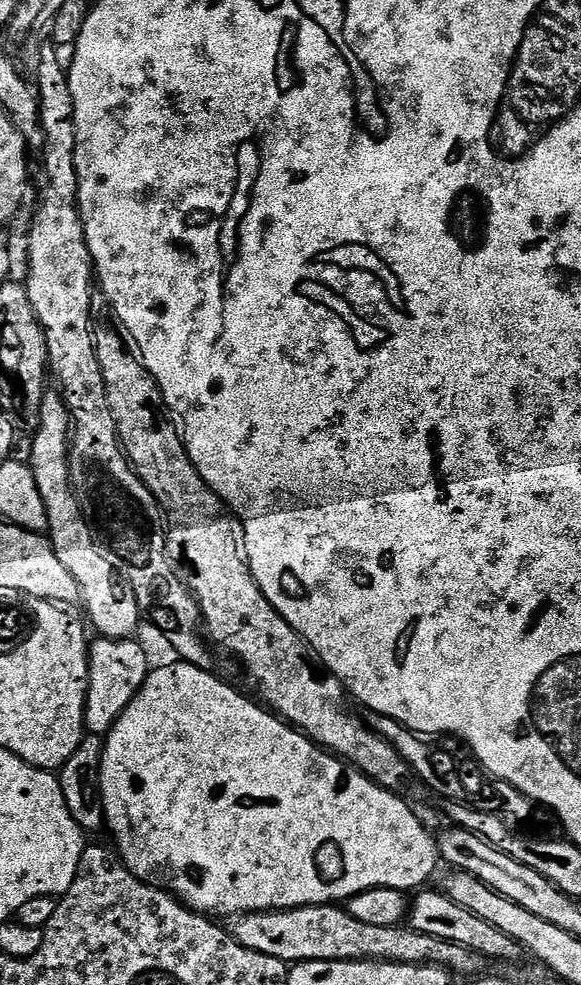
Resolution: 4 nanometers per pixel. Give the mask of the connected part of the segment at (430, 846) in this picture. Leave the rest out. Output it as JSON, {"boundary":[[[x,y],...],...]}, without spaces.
{"boundary":[[[183,662],[175,663],[168,664],[165,668],[153,667],[149,671],[146,682],[136,692],[136,697],[132,699],[130,706],[126,706],[104,740],[104,753],[100,759],[100,802],[104,805],[107,831],[112,831],[112,836],[116,839],[118,859],[130,870],[130,874],[176,897],[179,903],[194,912],[217,912],[220,916],[228,916],[227,918],[239,918],[249,912],[285,912],[287,908],[312,908],[316,904],[336,906],[371,888],[393,888],[408,894],[427,885],[424,883],[435,874],[436,864],[441,863],[440,852],[436,848],[436,836],[424,829],[423,822],[412,813],[405,797],[387,792],[359,768],[352,767],[339,756],[321,748],[255,699],[247,700],[242,693],[235,692],[218,677],[211,676],[213,673],[209,669]]]}

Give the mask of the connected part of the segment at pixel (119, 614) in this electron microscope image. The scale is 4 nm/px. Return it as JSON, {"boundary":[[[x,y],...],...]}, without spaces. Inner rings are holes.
{"boundary":[[[56,390],[45,391],[40,424],[34,430],[33,436],[36,437],[32,440],[30,467],[34,482],[38,482],[38,494],[42,494],[42,502],[46,506],[46,535],[52,541],[54,554],[58,554],[58,562],[62,562],[74,582],[78,582],[82,608],[88,611],[93,626],[100,631],[97,633],[105,640],[126,640],[137,635],[142,613],[128,581],[94,542],[92,529],[85,522],[76,495],[72,493],[72,483],[68,480],[68,450],[72,431],[72,416],[68,413],[63,396]]]}

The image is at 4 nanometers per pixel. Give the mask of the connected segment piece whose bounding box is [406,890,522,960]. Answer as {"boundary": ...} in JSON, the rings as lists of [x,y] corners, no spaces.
{"boundary":[[[420,890],[415,893],[410,904],[410,911],[407,915],[407,923],[416,932],[430,934],[430,938],[442,938],[446,942],[454,942],[466,950],[476,953],[481,958],[489,956],[492,960],[516,960],[522,956],[522,949],[518,942],[514,942],[502,930],[490,926],[478,914],[470,914],[462,906],[458,906],[449,896],[445,896],[443,891],[428,892]]]}

